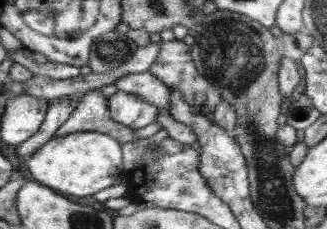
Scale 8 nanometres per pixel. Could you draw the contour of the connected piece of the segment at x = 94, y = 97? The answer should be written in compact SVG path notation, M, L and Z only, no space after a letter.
M100 91L89 92L71 115L69 121L55 133L55 138L93 130L94 132L108 133L116 137L122 144L138 141L134 129L118 122L112 115L110 97Z

